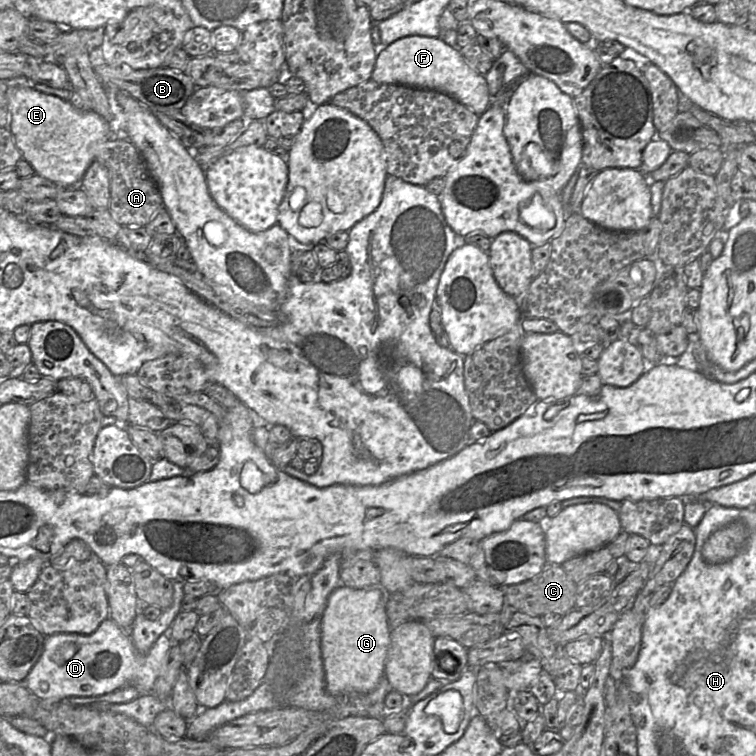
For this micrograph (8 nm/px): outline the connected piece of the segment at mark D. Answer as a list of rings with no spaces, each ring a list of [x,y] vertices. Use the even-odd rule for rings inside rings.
[[[111,618],[104,620],[92,634],[57,633],[48,635],[44,640],[43,652],[25,678],[24,685],[42,701],[62,701],[68,697],[98,696],[128,685],[135,687],[140,695],[153,694],[153,688],[160,676],[163,660],[170,648],[178,643],[172,638],[170,631],[171,627],[156,640],[145,654],[137,651],[130,635]]]

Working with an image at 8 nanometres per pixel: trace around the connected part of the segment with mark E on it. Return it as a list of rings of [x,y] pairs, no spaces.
[[[26,79],[5,81],[8,83],[9,130],[22,158],[31,164],[35,174],[62,187],[77,186],[95,159],[93,145],[114,137],[110,124],[92,110],[78,110],[70,101],[35,90]]]

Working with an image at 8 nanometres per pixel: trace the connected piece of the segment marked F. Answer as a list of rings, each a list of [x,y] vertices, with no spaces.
[[[411,35],[379,48],[370,79],[378,83],[400,84],[444,92],[477,115],[482,115],[491,104],[485,77],[465,61],[458,48],[449,46],[439,37]]]

